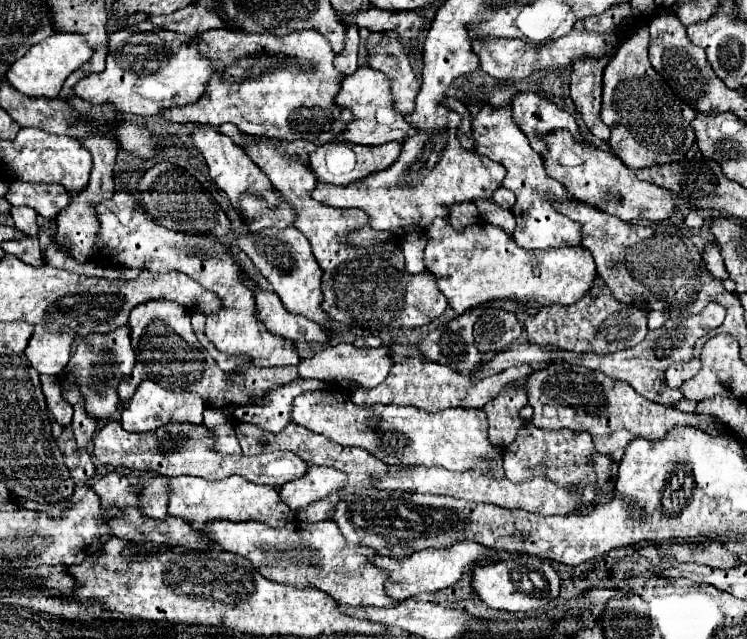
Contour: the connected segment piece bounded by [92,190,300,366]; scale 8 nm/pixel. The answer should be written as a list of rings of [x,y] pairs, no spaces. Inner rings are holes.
[[[116,192],[110,202],[102,202],[98,206],[100,230],[94,246],[92,262],[100,266],[126,266],[140,268],[148,266],[158,274],[162,272],[184,272],[206,290],[212,290],[222,300],[222,310],[214,316],[206,318],[206,336],[214,342],[214,346],[226,354],[248,354],[252,364],[258,366],[286,366],[298,364],[298,352],[292,342],[274,338],[262,324],[254,318],[256,304],[254,294],[242,284],[242,268],[232,256],[230,248],[216,242],[210,236],[190,236],[178,234],[174,230],[166,230],[150,218],[146,212],[134,202],[128,192]]]

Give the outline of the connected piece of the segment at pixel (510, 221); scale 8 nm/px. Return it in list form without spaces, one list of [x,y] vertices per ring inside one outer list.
[[[478,200],[476,206],[478,206],[484,222],[490,222],[494,226],[501,227],[506,230],[506,234],[513,234],[516,219],[511,210],[504,209],[491,200]]]

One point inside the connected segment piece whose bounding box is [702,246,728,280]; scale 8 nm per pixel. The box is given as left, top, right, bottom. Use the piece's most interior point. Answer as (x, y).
(712, 257)

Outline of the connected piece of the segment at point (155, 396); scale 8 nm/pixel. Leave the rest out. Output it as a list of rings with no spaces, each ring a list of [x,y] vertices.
[[[142,382],[136,390],[136,394],[132,396],[132,400],[128,404],[124,404],[122,408],[122,420],[120,424],[128,430],[128,432],[148,432],[152,428],[164,426],[166,422],[194,422],[194,424],[202,424],[202,412],[204,412],[204,400],[194,394],[194,392],[170,392],[162,386],[158,386],[156,382]]]

